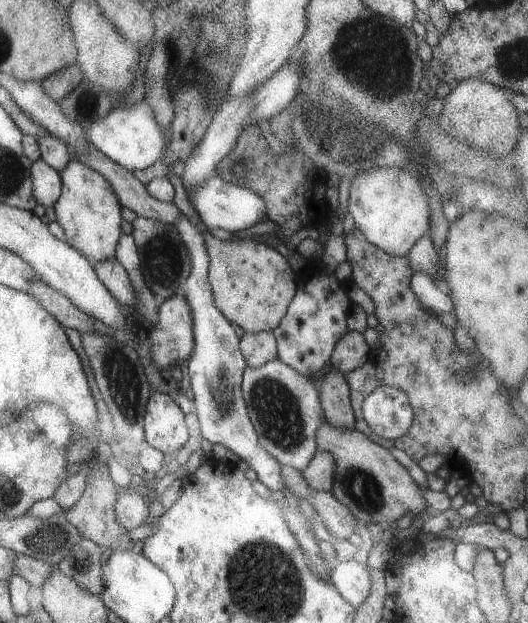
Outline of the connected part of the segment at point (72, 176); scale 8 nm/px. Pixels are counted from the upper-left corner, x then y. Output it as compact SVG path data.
M72 157L70 163L60 171L63 191L54 205L57 222L64 229L67 243L92 262L115 257L118 241L123 235L122 206L108 181L98 171L84 166Z

